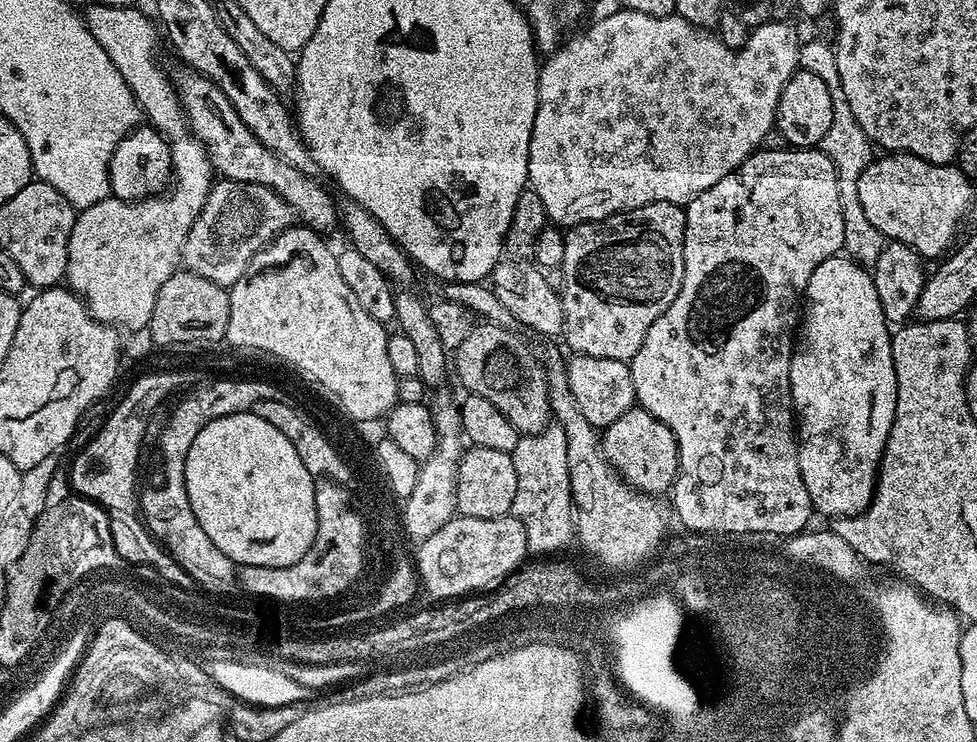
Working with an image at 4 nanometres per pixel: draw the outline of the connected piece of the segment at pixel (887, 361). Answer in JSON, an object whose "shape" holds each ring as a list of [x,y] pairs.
{"shape":[[[837,254],[826,258],[810,274],[810,282],[804,291],[806,303],[802,308],[802,323],[798,328],[798,339],[792,350],[790,362],[790,390],[792,391],[792,407],[798,413],[798,470],[802,482],[806,482],[806,494],[810,494],[810,502],[817,513],[827,518],[838,516],[857,516],[867,510],[876,489],[876,479],[879,476],[881,458],[884,456],[885,444],[889,438],[890,426],[893,425],[894,410],[897,408],[897,375],[894,374],[891,329],[885,315],[882,314],[882,304],[878,301],[878,290],[873,278],[865,265],[848,259],[847,255]]]}

